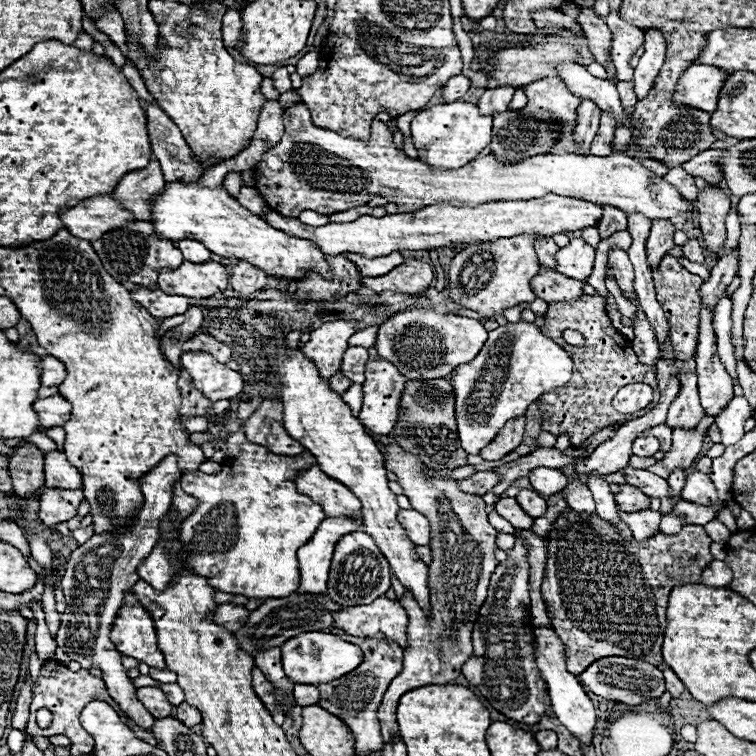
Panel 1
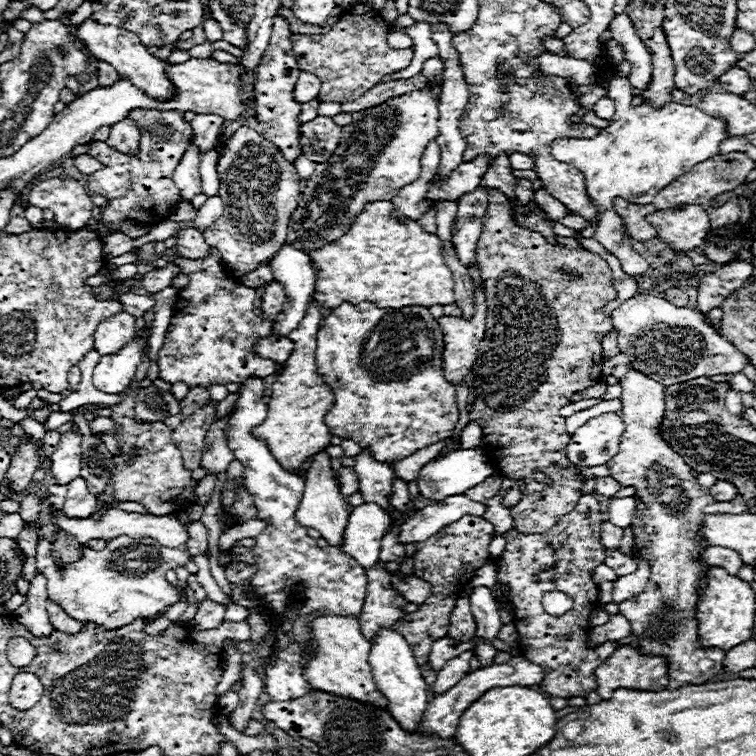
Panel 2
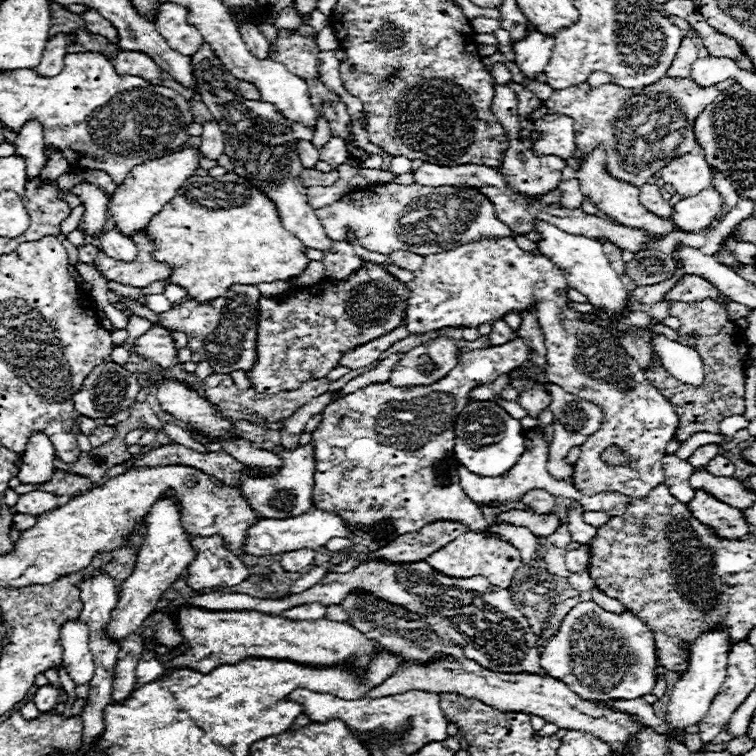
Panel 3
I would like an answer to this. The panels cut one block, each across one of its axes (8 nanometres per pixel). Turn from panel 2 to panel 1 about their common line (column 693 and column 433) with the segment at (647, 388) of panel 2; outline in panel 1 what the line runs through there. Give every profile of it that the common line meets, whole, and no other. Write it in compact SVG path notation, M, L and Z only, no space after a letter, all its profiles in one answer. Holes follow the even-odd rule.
M398 442L386 446L386 470L398 476L404 494L414 510L422 512L430 520L432 528L432 564L428 566L430 588L430 614L426 614L412 592L406 590L398 600L410 616L408 624L408 650L404 650L404 668L392 680L384 692L378 708L378 720L382 726L384 742L398 734L396 730L396 706L402 694L428 684L450 684L460 676L462 664L472 656L472 628L476 622L476 610L486 600L486 588L490 574L496 570L496 530L486 518L486 502L482 496L466 494L458 488L456 480L442 480L438 476L426 476L424 462L406 452Z

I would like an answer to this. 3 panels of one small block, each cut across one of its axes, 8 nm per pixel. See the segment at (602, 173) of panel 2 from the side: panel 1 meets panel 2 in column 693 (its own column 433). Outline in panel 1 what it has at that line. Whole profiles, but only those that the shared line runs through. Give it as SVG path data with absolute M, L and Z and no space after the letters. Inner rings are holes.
M450 102L450 104L438 104L432 106L412 120L412 142L418 150L418 160L436 166L436 168L448 168L456 170L472 162L482 148L490 144L492 138L492 118L482 116L478 112L476 104L470 102Z

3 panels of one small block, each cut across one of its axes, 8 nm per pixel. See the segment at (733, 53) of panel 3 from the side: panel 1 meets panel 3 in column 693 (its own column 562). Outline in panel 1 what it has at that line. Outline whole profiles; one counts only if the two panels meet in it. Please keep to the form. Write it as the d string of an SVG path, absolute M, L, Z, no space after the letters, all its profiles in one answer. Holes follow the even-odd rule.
M552 8L534 12L534 22L536 22L538 28L558 26L558 28L566 28L566 30L572 30L572 32L578 32L578 30L580 30L580 26L578 26L576 20L572 20L570 16L558 12L558 10L552 10Z

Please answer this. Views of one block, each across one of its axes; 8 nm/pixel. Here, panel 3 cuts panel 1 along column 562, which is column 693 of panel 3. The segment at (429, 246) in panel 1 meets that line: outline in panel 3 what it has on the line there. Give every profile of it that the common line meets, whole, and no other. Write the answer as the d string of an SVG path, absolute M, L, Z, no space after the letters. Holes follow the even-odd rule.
M714 188L702 190L696 196L682 198L674 204L672 220L674 224L684 232L702 232L714 216L718 216L722 210L722 198Z

